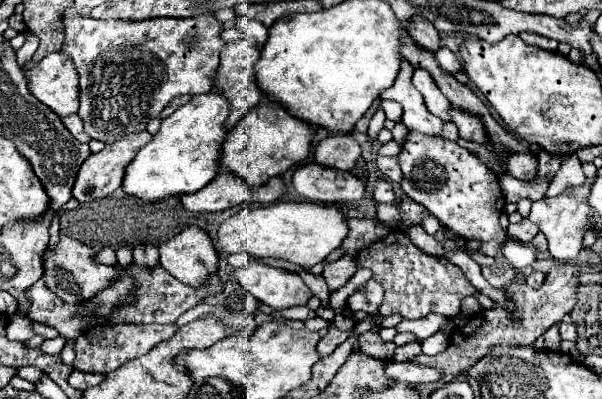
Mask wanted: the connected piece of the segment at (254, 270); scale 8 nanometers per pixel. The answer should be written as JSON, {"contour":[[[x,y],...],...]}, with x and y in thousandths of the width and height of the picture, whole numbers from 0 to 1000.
{"contour":[[[414,657],[392,674],[387,689],[424,752],[450,767],[453,777],[503,767],[520,742],[497,687],[450,672],[434,657]]]}

